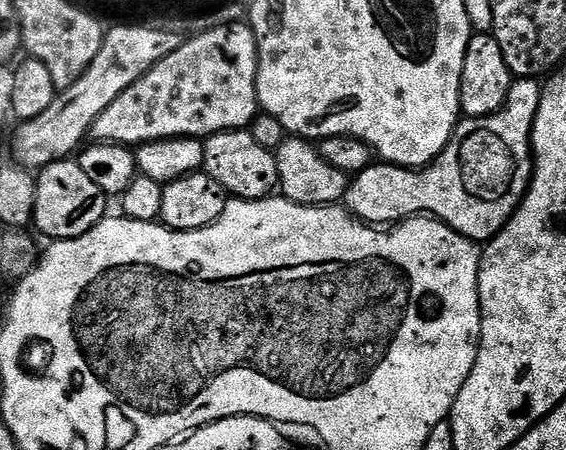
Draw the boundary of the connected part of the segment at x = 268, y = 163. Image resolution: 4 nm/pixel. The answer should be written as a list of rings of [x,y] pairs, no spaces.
[[[249,130],[221,131],[209,136],[204,142],[204,170],[220,185],[224,185],[227,196],[235,199],[264,199],[275,194],[278,187],[278,157],[273,150],[270,151]]]

